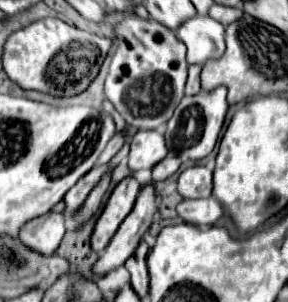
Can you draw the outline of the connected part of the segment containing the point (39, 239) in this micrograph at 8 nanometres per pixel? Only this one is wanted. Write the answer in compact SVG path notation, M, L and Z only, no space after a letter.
M50 211L38 219L32 219L30 223L24 223L20 229L20 241L42 255L52 255L60 247L64 233L66 217L62 213Z

